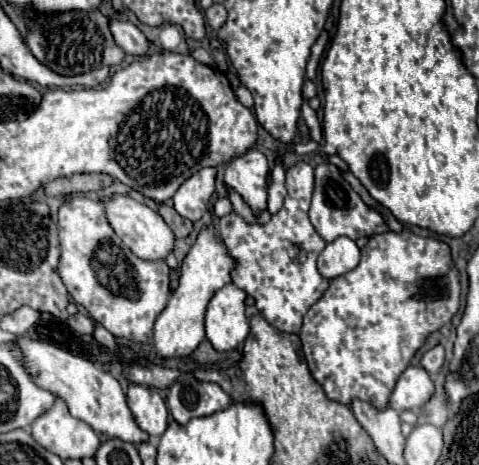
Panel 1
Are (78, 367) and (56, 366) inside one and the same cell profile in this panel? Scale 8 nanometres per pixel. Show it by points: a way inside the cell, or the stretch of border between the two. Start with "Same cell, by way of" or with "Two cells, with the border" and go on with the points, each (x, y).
Same cell, by way of (72, 371)

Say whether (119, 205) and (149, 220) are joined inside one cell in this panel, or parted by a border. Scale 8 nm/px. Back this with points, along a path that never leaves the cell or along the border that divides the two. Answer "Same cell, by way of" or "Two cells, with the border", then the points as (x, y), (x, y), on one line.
Same cell, by way of (134, 212)

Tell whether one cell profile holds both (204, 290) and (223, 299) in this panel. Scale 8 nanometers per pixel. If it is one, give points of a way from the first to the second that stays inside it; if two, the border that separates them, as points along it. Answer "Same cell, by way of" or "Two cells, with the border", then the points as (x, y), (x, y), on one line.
Two cells, with the border (205, 339), (204, 320), (208, 304), (218, 290), (221, 290), (226, 284), (232, 283)

